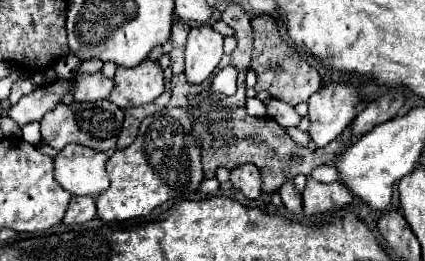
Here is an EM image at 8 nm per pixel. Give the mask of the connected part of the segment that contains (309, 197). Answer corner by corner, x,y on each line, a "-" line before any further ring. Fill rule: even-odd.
307,176
307,186
303,190
303,212
305,212
305,216
333,212
337,206
349,204
351,200
353,200
353,194
341,182
323,184
323,182
317,182
311,176

